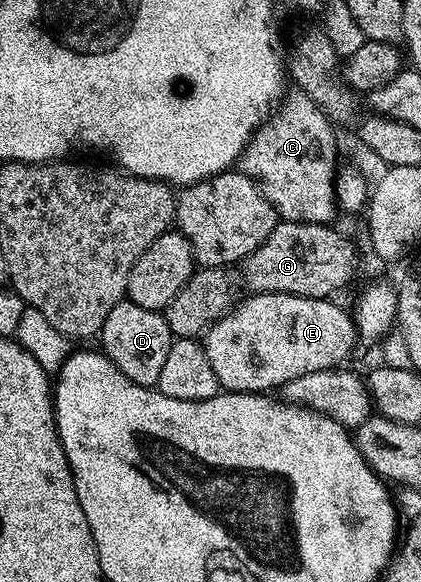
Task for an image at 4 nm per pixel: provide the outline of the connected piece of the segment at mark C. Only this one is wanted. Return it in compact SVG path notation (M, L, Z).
M287 92L264 124L254 131L254 136L246 144L240 158L240 169L262 188L262 194L268 199L268 203L272 203L281 220L330 225L333 217L340 213L338 199L334 195L334 179L340 168L335 126L324 115L324 111L320 111L320 107L316 107L316 103L308 99L306 93L293 92Z

